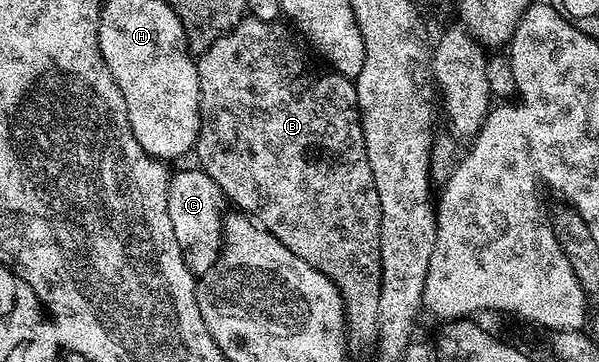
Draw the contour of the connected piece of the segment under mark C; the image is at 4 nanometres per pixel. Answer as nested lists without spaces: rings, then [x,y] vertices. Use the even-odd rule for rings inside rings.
[[[192,167],[185,171],[171,172],[168,181],[168,204],[170,225],[174,225],[174,237],[178,237],[178,245],[184,254],[186,265],[193,275],[199,277],[204,275],[206,269],[210,269],[210,265],[214,265],[214,261],[220,256],[220,245],[224,241],[224,221],[222,210],[220,211],[220,187],[206,172]]]

